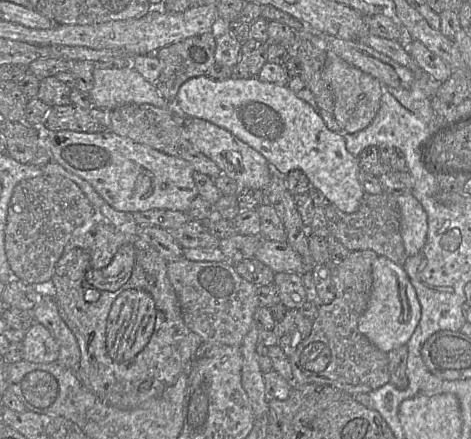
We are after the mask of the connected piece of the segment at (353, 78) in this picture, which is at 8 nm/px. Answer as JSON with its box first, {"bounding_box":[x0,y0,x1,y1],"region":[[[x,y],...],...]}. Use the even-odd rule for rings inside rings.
{"bounding_box":[322,52,384,134],"region":[[[326,52],[322,79],[334,95],[333,117],[348,134],[365,129],[375,118],[384,91],[384,86],[371,75],[348,64],[333,52]]]}

